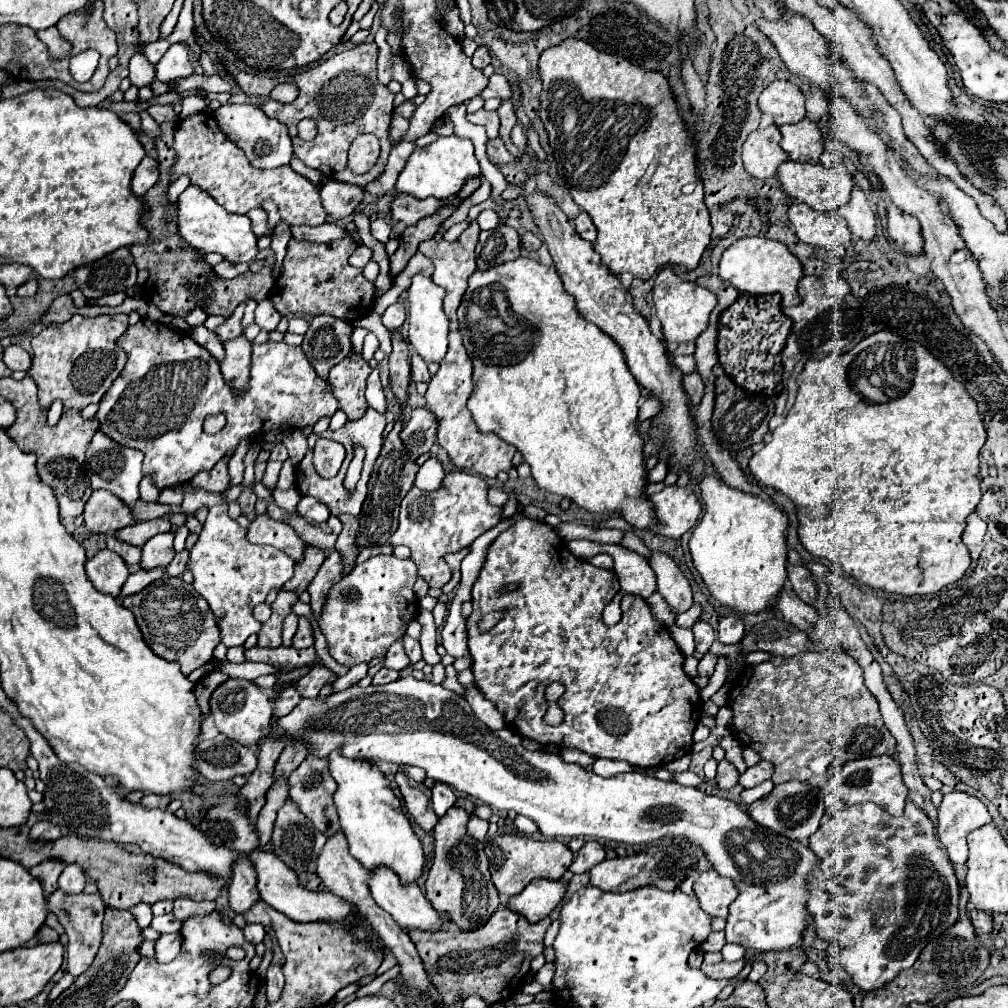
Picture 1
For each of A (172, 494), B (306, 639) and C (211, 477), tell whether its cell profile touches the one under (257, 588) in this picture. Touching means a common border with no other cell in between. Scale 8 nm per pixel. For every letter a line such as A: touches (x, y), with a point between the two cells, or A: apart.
A: touches (182, 495)
B: apart
C: touches (206, 488)

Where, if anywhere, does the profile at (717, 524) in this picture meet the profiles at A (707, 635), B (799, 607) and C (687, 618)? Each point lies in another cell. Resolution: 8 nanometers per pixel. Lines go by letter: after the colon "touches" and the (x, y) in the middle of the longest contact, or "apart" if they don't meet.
A: apart
B: touches (778, 595)
C: apart

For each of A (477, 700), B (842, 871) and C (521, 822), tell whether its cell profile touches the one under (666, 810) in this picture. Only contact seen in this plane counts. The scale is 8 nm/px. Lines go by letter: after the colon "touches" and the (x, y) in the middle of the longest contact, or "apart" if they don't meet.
A: touches (479, 719)
B: touches (807, 875)
C: touches (531, 819)

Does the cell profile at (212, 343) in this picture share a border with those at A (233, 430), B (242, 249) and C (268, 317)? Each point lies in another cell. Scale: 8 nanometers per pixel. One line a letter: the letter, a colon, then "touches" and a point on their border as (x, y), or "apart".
A: touches (204, 348)
B: apart
C: apart

